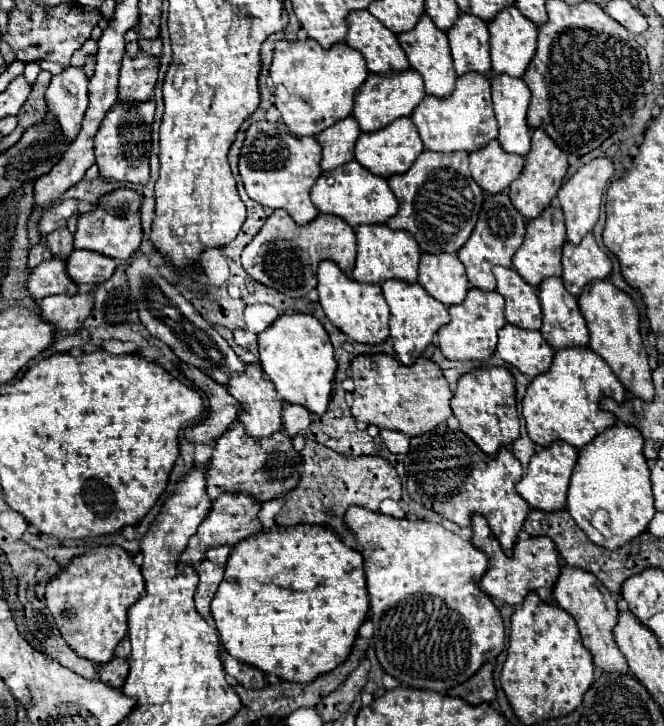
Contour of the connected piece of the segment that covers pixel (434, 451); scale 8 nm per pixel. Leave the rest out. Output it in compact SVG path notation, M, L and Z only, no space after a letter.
M446 424L410 438L410 450L404 458L408 476L416 482L420 500L426 508L444 514L458 526L470 526L474 512L488 518L490 530L500 540L502 548L512 554L518 532L530 512L530 504L516 492L516 482L524 474L520 460L508 450L500 448L494 456L478 450L462 430L450 430Z

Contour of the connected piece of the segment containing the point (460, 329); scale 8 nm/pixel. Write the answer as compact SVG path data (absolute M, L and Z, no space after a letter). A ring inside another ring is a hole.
M470 288L464 302L450 306L450 316L452 316L452 320L438 330L438 346L440 346L442 354L450 360L488 360L496 350L496 334L506 324L502 294L498 294L496 290L484 292L478 288Z

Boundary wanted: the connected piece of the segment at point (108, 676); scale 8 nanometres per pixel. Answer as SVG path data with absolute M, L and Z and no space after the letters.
M112 658L110 662L106 662L98 668L98 678L104 684L112 686L114 690L122 688L122 682L126 680L126 676L128 676L128 662L122 658Z

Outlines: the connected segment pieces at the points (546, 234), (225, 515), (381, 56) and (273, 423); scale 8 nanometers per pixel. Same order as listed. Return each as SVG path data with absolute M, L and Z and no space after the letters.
M546 206L540 216L532 218L526 224L526 236L522 246L516 250L514 258L512 258L512 266L518 270L518 274L522 274L522 278L526 282L530 282L532 286L538 286L544 278L548 276L560 276L562 274L562 264L560 264L560 256L562 256L562 246L566 242L566 224L564 224L564 214L560 206Z
M222 494L216 502L212 502L210 514L202 520L202 524L198 526L198 532L188 540L188 546L186 546L184 554L180 556L178 566L180 568L186 568L186 566L196 568L202 564L202 560L210 548L236 546L238 542L246 540L254 532L260 532L262 524L258 520L258 510L260 510L258 500L250 498L248 494Z
M354 10L348 14L346 20L346 44L364 54L370 72L386 74L392 70L410 68L410 62L398 42L398 36L390 34L390 30L368 10Z
M248 364L246 374L234 376L228 382L228 392L242 406L240 422L252 438L268 438L282 430L282 402L276 396L276 388L264 378L258 366Z

